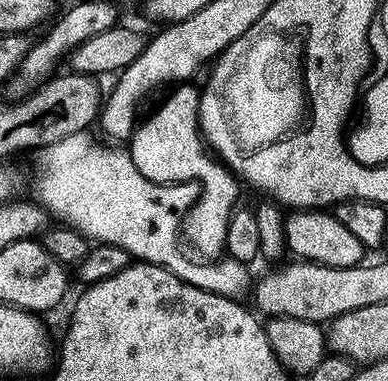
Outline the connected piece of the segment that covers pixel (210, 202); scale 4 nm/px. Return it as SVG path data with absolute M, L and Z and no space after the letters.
M184 83L144 126L137 128L130 138L130 152L134 158L134 167L143 177L155 185L181 185L183 181L195 181L200 186L200 195L194 204L181 217L181 236L185 244L193 247L197 256L204 259L219 258L225 250L225 239L229 215L236 206L236 199L241 186L235 174L222 161L218 160L209 149L200 128L200 95L197 86Z

